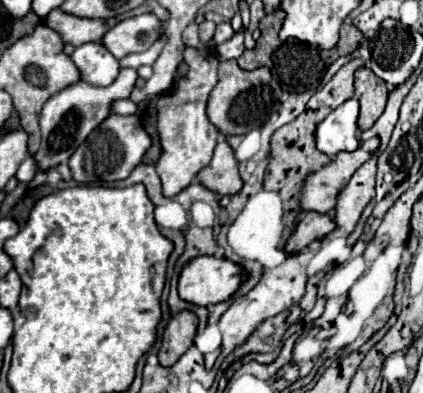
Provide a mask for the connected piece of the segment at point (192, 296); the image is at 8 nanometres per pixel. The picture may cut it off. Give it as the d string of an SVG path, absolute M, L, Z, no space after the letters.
M202 255L202 257L196 257L192 259L180 273L180 283L178 283L178 293L180 293L180 299L188 301L188 303L194 303L194 305L214 305L214 303L220 303L220 301L226 301L230 299L238 289L240 285L248 279L248 273L242 265L226 259L226 257L214 257L214 255Z

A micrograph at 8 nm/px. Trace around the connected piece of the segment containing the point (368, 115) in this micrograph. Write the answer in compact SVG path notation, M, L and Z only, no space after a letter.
M360 67L356 71L354 87L356 87L356 99L360 101L358 127L360 131L366 131L384 113L384 107L388 101L388 89L386 89L386 83L380 77L372 75L372 71L366 67Z

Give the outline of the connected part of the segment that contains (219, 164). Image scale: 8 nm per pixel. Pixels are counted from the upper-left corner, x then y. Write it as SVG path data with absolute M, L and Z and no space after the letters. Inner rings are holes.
M222 139L216 145L214 157L210 165L206 165L198 173L198 181L210 191L216 191L220 195L236 195L242 189L244 183L240 179L238 161L234 157L234 149L228 145L226 139Z

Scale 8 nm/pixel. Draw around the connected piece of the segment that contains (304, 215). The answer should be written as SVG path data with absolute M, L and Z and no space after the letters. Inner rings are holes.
M302 211L296 221L296 231L288 239L286 251L288 253L298 253L304 247L308 247L314 239L322 239L328 233L336 229L336 223L332 217L326 213L316 213L316 211Z

